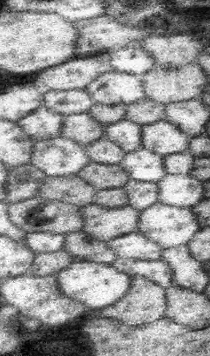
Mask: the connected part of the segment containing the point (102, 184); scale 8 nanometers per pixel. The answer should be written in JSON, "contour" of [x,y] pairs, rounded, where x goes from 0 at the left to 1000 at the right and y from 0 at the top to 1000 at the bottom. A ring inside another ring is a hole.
{"contour":[[[438,449],[367,489],[429,508],[467,537],[590,525],[624,503],[610,480],[571,461],[505,461]]]}

